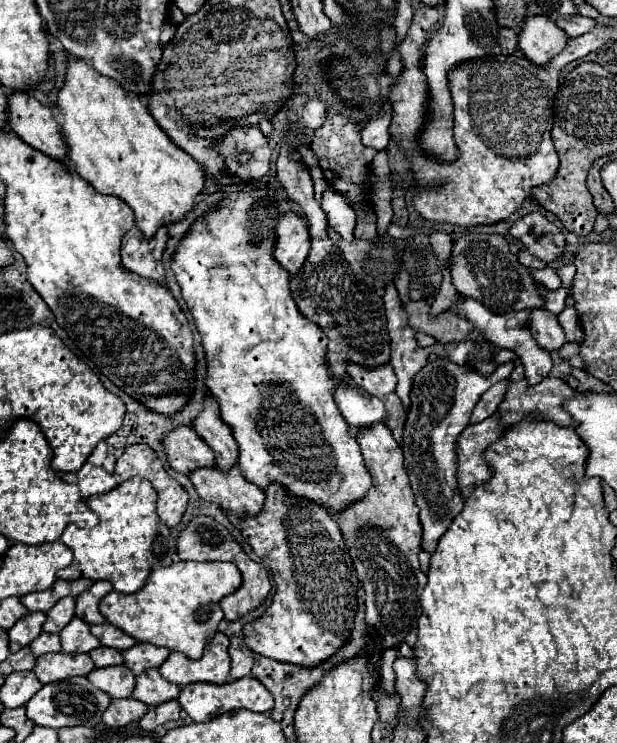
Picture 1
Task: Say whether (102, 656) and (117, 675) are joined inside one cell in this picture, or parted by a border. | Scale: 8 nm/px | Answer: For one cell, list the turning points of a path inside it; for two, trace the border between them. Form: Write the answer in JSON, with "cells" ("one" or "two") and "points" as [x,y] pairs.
{"cells":"two","points":[[95,668],[107,668],[110,666],[122,665],[124,663]]}

